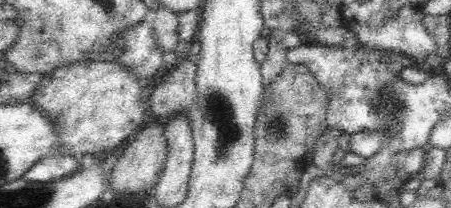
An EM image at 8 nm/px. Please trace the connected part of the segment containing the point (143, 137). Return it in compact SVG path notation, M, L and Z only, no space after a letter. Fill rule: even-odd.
M147 120L134 135L135 139L123 151L117 153L121 155L107 181L107 185L117 192L143 192L156 187L156 183L159 181L159 177L161 177L162 169L168 159L168 142L164 133L165 125L161 125L159 121L149 123L149 125L145 125L145 123L147 123Z

